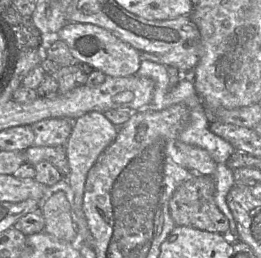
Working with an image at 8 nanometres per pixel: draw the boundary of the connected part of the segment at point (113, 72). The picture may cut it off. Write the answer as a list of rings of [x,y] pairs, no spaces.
[[[67,23],[54,38],[64,41],[76,59],[89,64],[106,76],[128,77],[136,75],[140,69],[142,58],[138,51],[102,27],[89,23]]]

